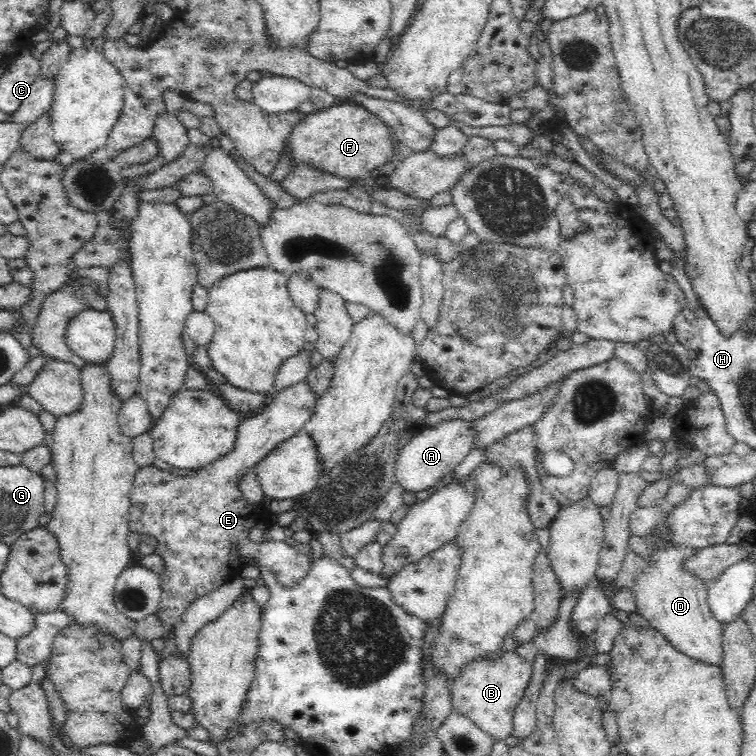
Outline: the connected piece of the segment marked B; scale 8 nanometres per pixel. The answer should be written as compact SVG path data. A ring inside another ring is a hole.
M505 652L496 659L472 661L462 668L458 677L452 680L451 703L454 705L454 712L469 718L482 732L491 736L495 742L500 742L512 736L514 712L524 697L531 676L532 664L526 662L517 652Z

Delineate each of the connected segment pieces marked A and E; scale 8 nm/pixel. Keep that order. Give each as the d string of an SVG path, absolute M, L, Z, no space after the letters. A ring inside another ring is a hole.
M448 419L436 424L436 428L425 428L418 435L414 435L396 456L396 462L394 462L396 483L404 491L415 494L435 486L442 477L453 471L464 460L464 457L474 450L475 430L471 428L472 422L474 421Z
M306 380L274 392L271 396L271 402L261 413L244 419L238 426L234 448L226 456L220 456L212 464L207 464L204 468L196 470L195 474L191 473L189 476L180 477L162 471L154 465L139 467L131 490L128 526L130 532L154 536L157 539L155 552L164 559L164 572L160 574L161 601L154 613L160 619L161 626L165 630L165 636L162 638L164 641L169 638L172 629L176 630L176 626L181 623L182 615L194 600L215 591L221 585L226 584L234 575L240 574L242 568L248 565L248 561L254 561L254 564L258 563L258 565L266 567L274 575L274 578L286 588L296 586L310 570L312 560L308 555L296 551L285 541L274 544L270 540L267 532L272 520L268 516L268 510L263 508L261 502L258 504L247 502L238 488L238 483L242 476L252 471L256 464L274 447L304 429L306 422L309 422L314 414L316 402L316 395ZM252 525L258 525L264 532L264 539L260 544L256 544L248 538Z

